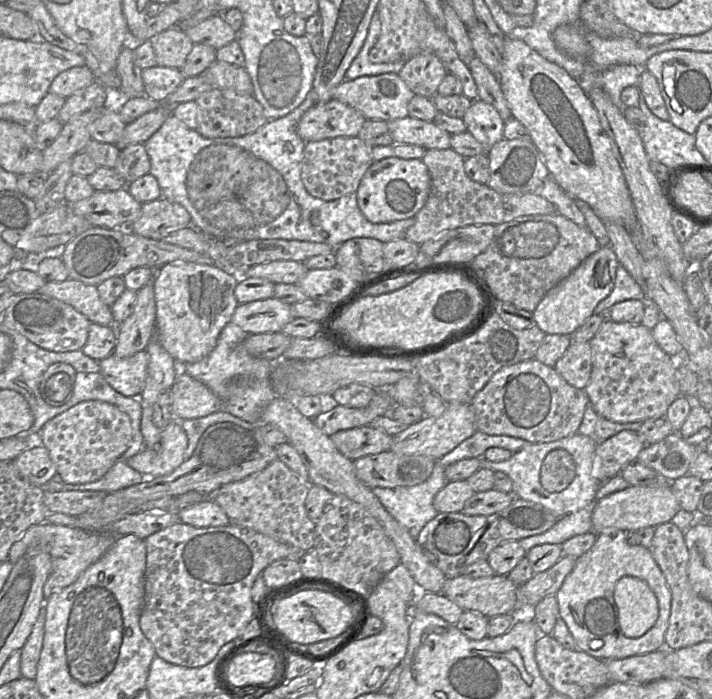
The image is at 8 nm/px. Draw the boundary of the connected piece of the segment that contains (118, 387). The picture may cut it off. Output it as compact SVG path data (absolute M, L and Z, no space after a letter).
M146 350L127 358L111 354L99 361L100 373L114 390L139 399L147 377L148 362Z

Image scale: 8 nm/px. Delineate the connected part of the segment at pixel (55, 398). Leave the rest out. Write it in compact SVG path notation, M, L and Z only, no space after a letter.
M57 362L50 365L40 383L42 399L53 407L68 402L73 395L76 373L67 363Z

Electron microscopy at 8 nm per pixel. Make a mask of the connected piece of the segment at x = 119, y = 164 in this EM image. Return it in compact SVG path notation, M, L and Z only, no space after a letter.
M132 144L120 151L113 168L128 183L150 173L150 159L144 144Z

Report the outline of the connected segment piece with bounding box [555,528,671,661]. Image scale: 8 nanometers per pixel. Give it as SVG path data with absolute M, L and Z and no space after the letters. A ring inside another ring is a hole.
M608 528L597 534L594 545L576 559L573 570L565 578L561 588L555 594L559 616L565 621L570 633L572 634L578 650L587 652L589 655L608 661L611 659L621 659L634 655L642 655L665 648L665 634L669 626L671 612L671 591L667 585L665 576L660 567L654 560L650 550L642 545L629 545L626 539L626 532L616 528ZM623 576L637 577L645 581L657 597L659 605L659 616L654 626L644 635L638 638L626 637L619 625L618 608L614 600L614 589L617 581ZM594 639L603 641L603 646L592 649L590 642Z

